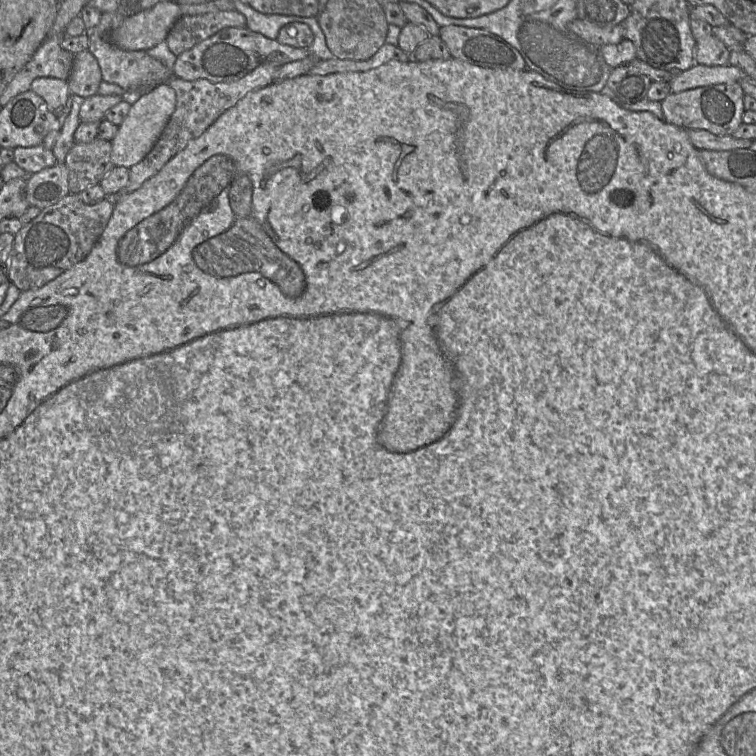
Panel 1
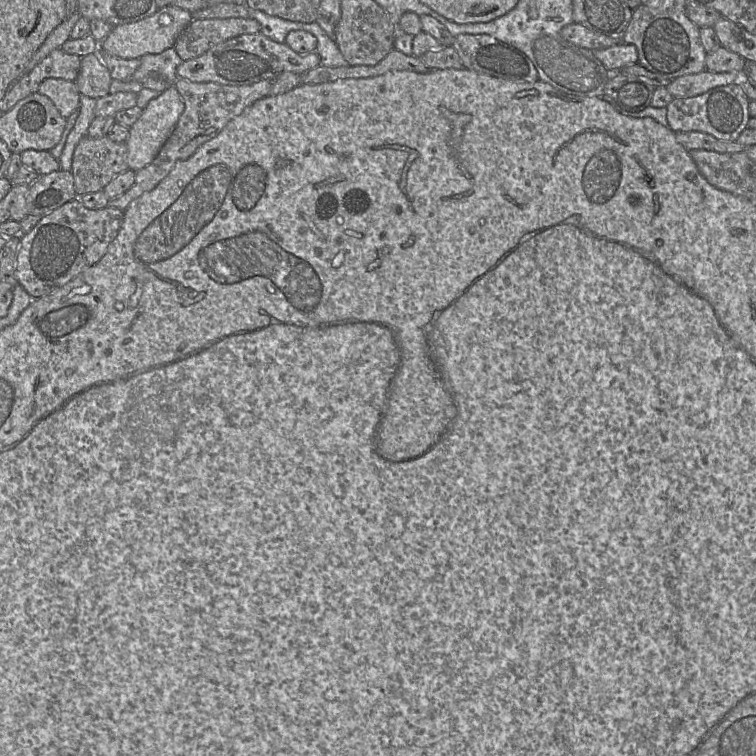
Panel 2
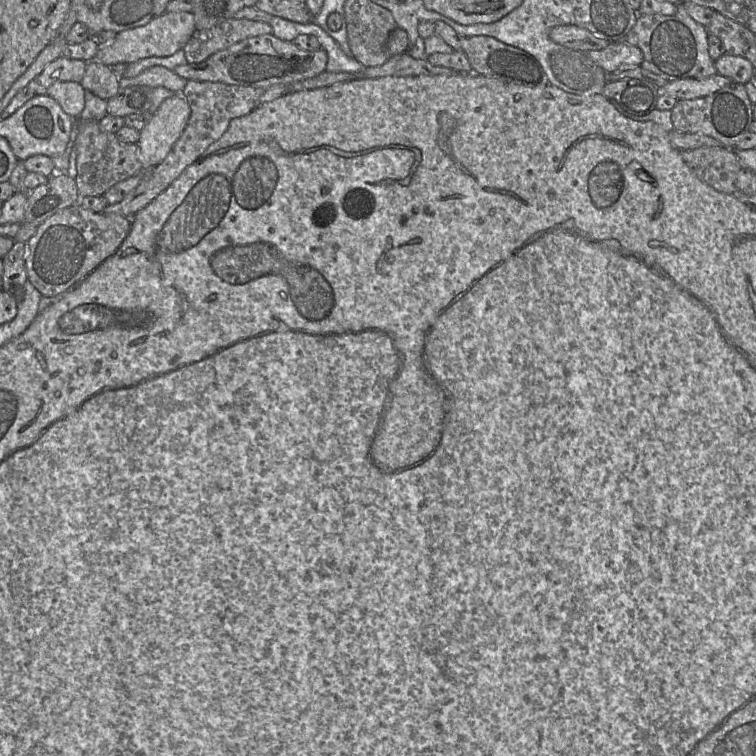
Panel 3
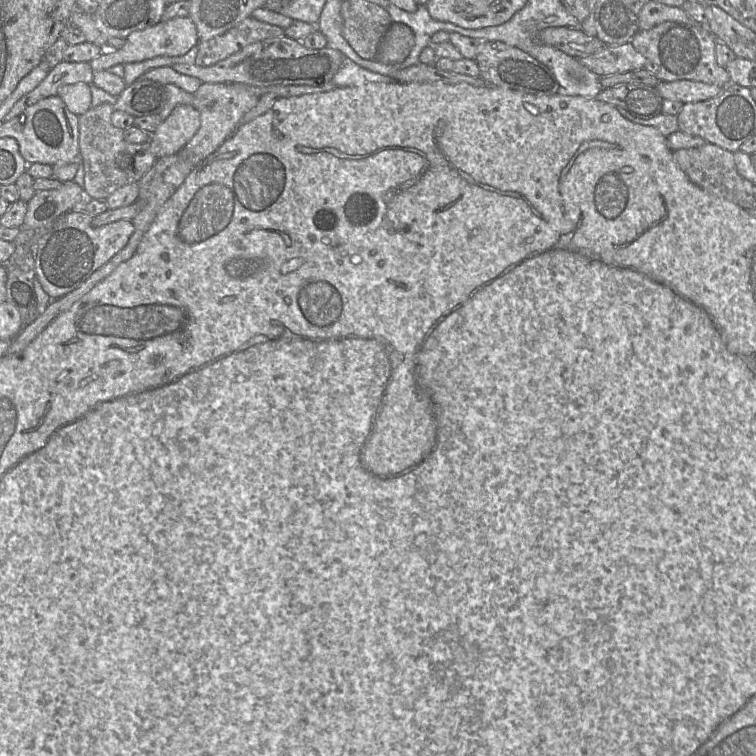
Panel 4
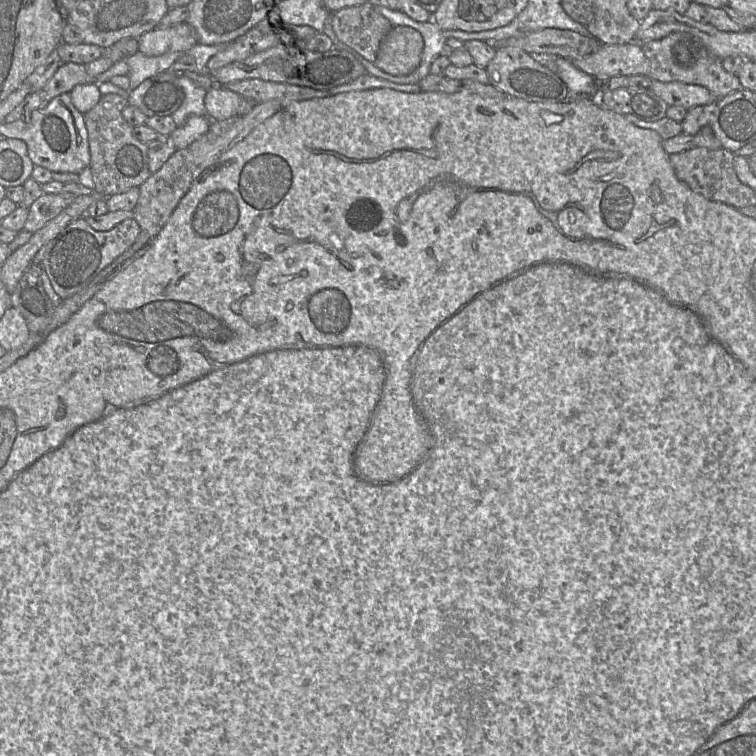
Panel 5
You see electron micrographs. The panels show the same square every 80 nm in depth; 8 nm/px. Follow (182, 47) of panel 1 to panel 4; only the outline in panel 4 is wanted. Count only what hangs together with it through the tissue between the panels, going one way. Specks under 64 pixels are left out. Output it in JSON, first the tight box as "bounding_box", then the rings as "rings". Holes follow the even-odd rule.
{"bounding_box":[195,17,284,66],"rings":[[[248,17],[222,35],[200,40],[196,45],[198,53],[195,65],[211,66],[249,44],[284,36],[283,28]]]}

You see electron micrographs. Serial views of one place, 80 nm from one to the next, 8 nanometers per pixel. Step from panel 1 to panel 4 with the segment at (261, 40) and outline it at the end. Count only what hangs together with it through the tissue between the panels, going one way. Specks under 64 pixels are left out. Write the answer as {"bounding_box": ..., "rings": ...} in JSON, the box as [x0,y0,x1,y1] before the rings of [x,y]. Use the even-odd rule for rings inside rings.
{"bounding_box":[171,36,344,86],"rings":[[[284,36],[249,44],[211,66],[174,64],[171,68],[178,73],[196,77],[202,83],[243,83],[251,86],[319,86],[332,81],[344,59],[343,53],[334,48],[310,49],[303,46],[301,42]]]}

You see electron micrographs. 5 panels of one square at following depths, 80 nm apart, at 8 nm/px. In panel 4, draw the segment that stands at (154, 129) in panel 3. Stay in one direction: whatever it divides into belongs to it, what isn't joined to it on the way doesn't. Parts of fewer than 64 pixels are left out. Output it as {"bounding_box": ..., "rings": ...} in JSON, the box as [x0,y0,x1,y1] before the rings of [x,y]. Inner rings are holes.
{"bounding_box":[150,105,200,159],"rings":[[[177,105],[150,134],[152,152],[158,159],[179,152],[197,133],[200,123],[200,113],[192,105]]]}

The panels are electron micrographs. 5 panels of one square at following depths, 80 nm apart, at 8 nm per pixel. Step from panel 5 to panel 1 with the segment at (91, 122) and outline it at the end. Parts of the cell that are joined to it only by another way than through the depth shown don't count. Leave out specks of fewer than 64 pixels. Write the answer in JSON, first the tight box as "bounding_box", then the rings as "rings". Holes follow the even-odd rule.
{"bounding_box":[65,138,115,194],"rings":[[[96,138],[90,143],[75,144],[68,152],[65,165],[68,169],[68,186],[71,194],[100,184],[115,167],[111,161],[111,142]]]}

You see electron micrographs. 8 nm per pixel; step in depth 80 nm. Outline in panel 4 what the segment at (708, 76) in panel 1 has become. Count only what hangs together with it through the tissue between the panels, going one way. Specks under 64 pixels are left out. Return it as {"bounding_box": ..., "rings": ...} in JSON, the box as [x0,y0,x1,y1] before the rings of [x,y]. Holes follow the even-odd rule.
{"bounding_box":[656,80,724,104],"rings":[[[692,80],[661,82],[656,86],[663,99],[683,104],[711,99],[722,92],[724,87]]]}

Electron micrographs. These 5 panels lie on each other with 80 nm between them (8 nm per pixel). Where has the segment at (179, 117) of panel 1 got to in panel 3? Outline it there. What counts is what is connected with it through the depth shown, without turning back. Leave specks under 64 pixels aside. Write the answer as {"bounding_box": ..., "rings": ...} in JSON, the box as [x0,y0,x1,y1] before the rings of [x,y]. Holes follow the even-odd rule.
{"bounding_box":[103,80,264,219],"rings":[[[188,80],[181,94],[189,104],[191,114],[183,133],[162,162],[150,169],[149,172],[141,173],[137,188],[121,202],[107,205],[103,213],[117,214],[131,219],[163,192],[189,165],[195,162],[213,142],[218,140],[228,129],[233,119],[245,116],[259,106],[264,92],[264,88]]]}

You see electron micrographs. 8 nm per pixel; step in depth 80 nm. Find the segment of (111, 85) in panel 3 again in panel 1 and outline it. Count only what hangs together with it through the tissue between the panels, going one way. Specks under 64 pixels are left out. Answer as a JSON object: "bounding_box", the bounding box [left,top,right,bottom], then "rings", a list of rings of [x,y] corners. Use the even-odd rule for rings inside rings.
{"bounding_box":[67,50,102,98],"rings":[[[88,50],[74,54],[73,66],[67,80],[71,95],[87,98],[98,94],[102,82],[97,59]]]}

